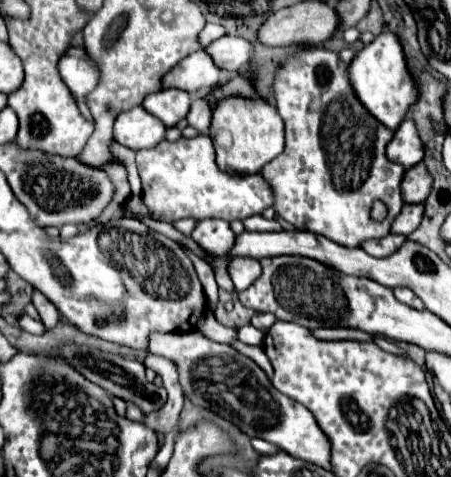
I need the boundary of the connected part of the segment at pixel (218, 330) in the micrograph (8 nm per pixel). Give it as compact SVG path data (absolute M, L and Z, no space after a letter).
M210 311L198 321L196 329L202 331L206 337L210 337L210 339L214 339L214 341L220 341L220 343L230 343L232 339L236 339L234 329L228 329L228 327L224 327L224 325L220 325Z

